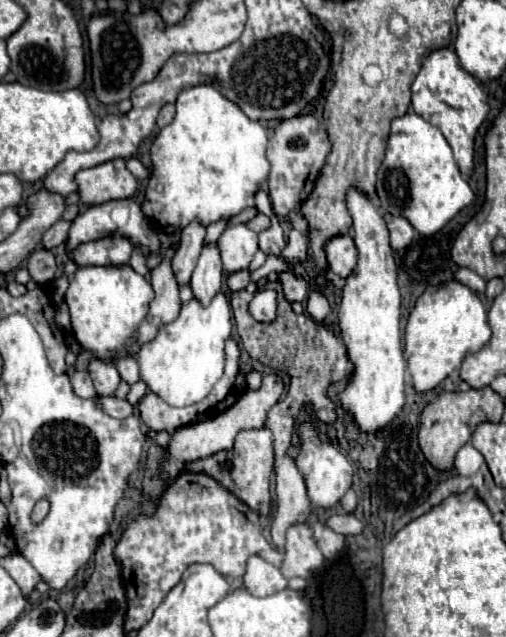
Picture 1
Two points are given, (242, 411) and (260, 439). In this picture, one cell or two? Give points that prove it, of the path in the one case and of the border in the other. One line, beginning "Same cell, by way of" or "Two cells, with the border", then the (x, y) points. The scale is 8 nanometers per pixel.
Two cells, with the border (186, 469), (186, 463), (207, 458), (207, 456), (212, 456), (217, 452), (233, 448), (235, 438), (241, 430), (265, 427)

